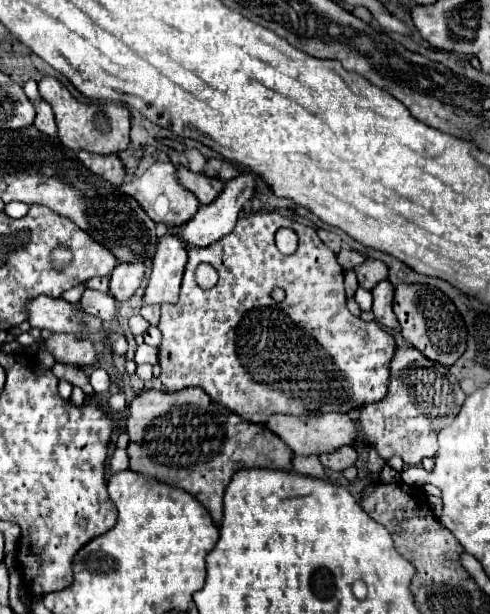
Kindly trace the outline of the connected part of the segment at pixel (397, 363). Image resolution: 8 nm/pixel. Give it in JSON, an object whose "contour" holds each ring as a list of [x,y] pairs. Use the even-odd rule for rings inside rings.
{"contour":[[[414,347],[398,349],[390,371],[392,379],[386,397],[360,409],[360,427],[380,457],[390,459],[392,455],[400,455],[406,465],[420,465],[424,457],[436,457],[436,437],[460,413],[466,395],[454,377],[446,377],[446,367],[432,363]]]}

